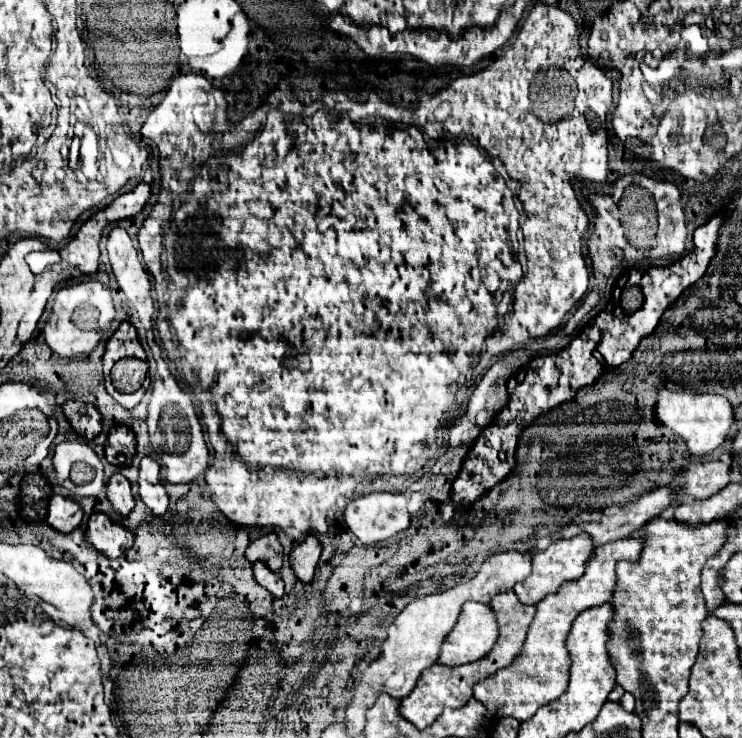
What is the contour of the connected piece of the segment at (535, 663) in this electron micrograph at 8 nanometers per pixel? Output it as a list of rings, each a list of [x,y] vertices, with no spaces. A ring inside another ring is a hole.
[[[634,534],[630,538],[598,546],[594,558],[588,560],[586,572],[580,578],[564,582],[564,586],[560,586],[556,594],[550,594],[548,598],[538,602],[536,616],[528,628],[528,638],[514,664],[498,670],[496,674],[480,680],[474,686],[474,698],[480,700],[494,718],[510,716],[520,722],[530,720],[540,706],[564,694],[570,678],[570,656],[566,650],[566,638],[574,618],[586,608],[612,600],[616,586],[616,564],[638,562],[642,548],[644,548],[642,534]]]

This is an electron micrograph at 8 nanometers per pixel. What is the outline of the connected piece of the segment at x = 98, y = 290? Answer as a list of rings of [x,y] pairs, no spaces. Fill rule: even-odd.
[[[80,282],[74,286],[64,286],[56,292],[52,314],[44,326],[44,340],[54,354],[60,358],[76,358],[88,354],[100,342],[104,330],[114,318],[114,304],[108,290],[100,282]]]

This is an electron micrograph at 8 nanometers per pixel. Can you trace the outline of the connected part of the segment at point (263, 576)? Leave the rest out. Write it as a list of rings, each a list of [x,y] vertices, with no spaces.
[[[256,562],[252,568],[254,568],[256,582],[260,586],[264,586],[274,598],[282,598],[282,594],[284,594],[284,582],[280,580],[280,576],[274,574],[274,572],[270,572],[268,568],[264,568],[262,562]]]

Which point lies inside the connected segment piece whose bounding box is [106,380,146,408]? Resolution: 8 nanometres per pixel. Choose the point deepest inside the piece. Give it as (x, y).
(127, 400)

